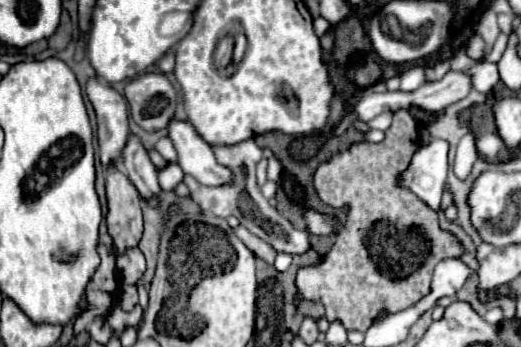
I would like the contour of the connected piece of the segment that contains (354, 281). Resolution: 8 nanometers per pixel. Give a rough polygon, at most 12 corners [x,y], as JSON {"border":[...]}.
{"border":[[406,109],[382,143],[314,175],[346,209],[336,243],[300,269],[300,301],[366,331],[430,293],[462,253],[412,191]]}

